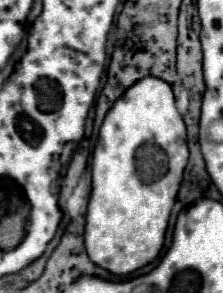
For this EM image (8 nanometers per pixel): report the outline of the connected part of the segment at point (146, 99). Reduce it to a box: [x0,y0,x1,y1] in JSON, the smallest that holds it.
[85,76,189,274]

